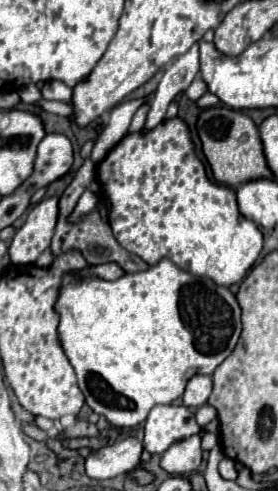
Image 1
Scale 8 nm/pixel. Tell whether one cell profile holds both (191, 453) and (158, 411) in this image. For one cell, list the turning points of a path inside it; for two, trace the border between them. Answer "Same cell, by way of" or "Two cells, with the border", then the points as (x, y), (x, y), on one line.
Two cells, with the border (161, 455), (163, 455), (173, 444), (176, 444), (181, 440), (185, 440), (185, 438), (201, 434)

